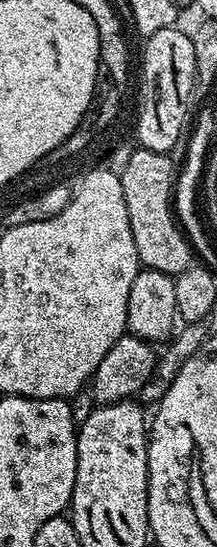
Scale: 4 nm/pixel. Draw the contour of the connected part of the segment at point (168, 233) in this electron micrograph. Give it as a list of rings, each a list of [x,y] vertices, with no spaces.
[[[140,147],[133,150],[130,161],[126,161],[126,169],[118,174],[122,181],[122,197],[126,197],[130,233],[134,233],[134,245],[141,264],[150,271],[173,277],[181,275],[186,268],[193,266],[194,250],[174,214],[174,184],[178,167],[172,163],[168,153]]]

